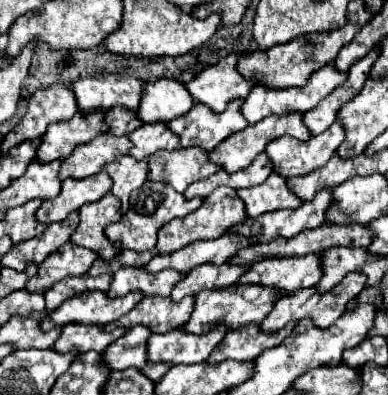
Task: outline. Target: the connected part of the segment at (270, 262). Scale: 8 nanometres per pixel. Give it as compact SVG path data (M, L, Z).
M319 255L307 257L267 257L255 263L239 281L239 285L273 285L279 291L293 293L301 287L319 283Z

